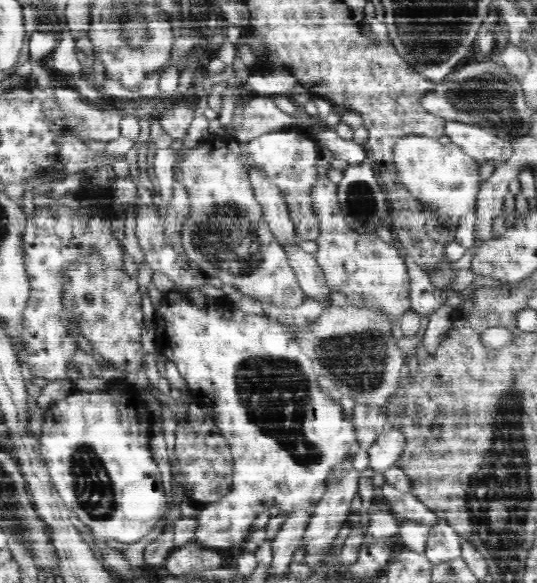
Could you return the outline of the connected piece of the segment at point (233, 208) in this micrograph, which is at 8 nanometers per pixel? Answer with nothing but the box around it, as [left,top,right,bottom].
[173,138,307,308]

